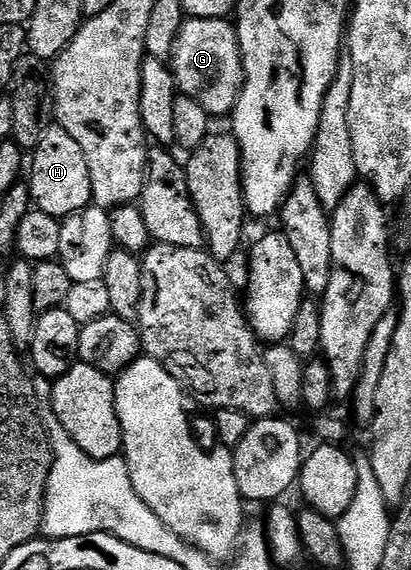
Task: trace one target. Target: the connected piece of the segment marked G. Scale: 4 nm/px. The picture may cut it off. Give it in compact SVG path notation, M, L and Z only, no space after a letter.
M186 19L175 42L171 69L180 95L195 98L195 102L199 102L199 106L203 106L210 117L228 117L245 85L245 67L241 61L236 27L228 19Z

